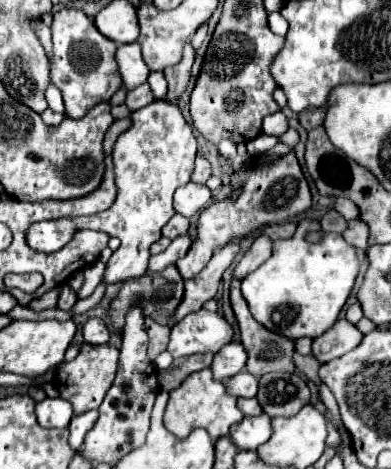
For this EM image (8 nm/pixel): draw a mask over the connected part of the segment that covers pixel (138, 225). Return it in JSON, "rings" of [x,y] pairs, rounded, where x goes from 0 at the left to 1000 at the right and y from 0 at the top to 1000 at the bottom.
{"rings":[[[391,215],[376,228],[345,237],[335,245],[340,267],[299,292],[289,309],[289,369],[299,390],[299,424],[289,441],[263,454],[228,463],[171,463],[141,471],[105,471],[74,484],[69,518],[110,539],[136,539],[182,514],[197,488],[243,484],[284,505],[309,514],[309,527],[284,544],[269,565],[269,582],[258,603],[294,608],[320,603],[330,595],[361,591],[376,574],[376,557],[386,548],[381,527],[412,505],[417,480],[448,458],[442,450],[442,412],[458,394],[483,390],[494,343],[504,330],[504,305],[488,284],[488,267],[473,258],[468,241],[448,220],[432,215]]]}

